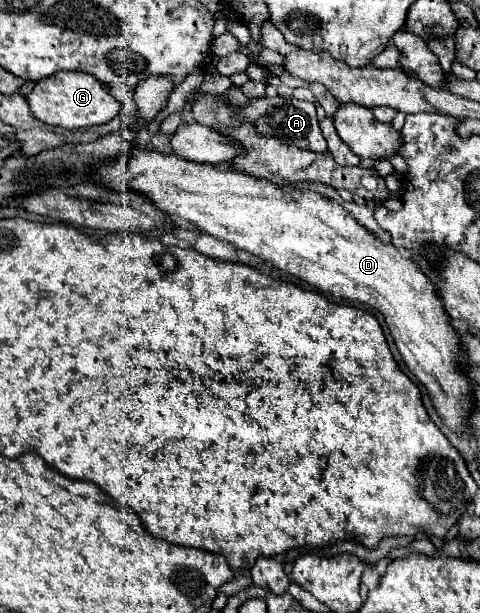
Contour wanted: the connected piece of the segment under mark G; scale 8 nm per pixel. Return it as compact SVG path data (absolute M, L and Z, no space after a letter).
M57 72L47 76L47 80L37 80L35 88L27 96L27 102L31 114L37 120L65 130L79 130L105 124L119 114L117 98L109 94L97 78L83 72Z

